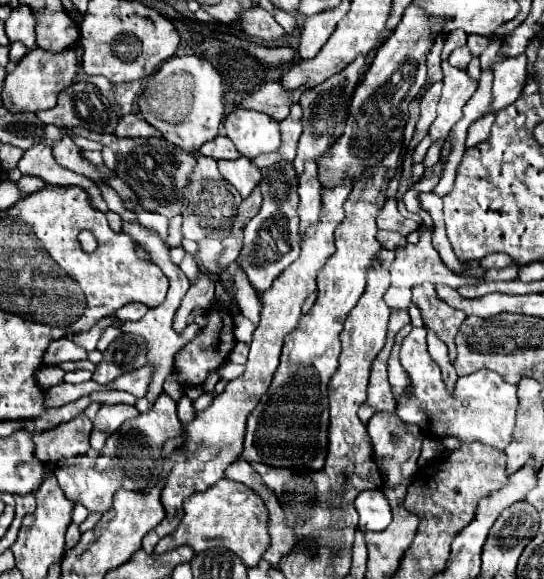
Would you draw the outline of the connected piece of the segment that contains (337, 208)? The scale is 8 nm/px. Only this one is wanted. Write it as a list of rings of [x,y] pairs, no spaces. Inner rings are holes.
[[[346,179],[342,185],[336,185],[332,189],[322,189],[322,213],[320,221],[314,227],[306,229],[306,239],[302,239],[302,251],[300,257],[288,267],[288,271],[282,271],[280,277],[272,283],[270,289],[262,293],[262,321],[254,331],[254,339],[250,345],[250,357],[246,363],[244,375],[230,381],[226,385],[226,391],[216,395],[210,407],[186,425],[188,439],[182,445],[182,453],[172,453],[168,459],[168,479],[162,489],[162,505],[166,509],[166,519],[154,527],[142,543],[142,549],[152,553],[156,543],[174,531],[174,527],[180,523],[184,511],[182,501],[192,495],[194,491],[206,491],[210,489],[222,475],[224,469],[236,461],[240,455],[240,449],[244,449],[244,433],[246,433],[246,419],[256,409],[260,397],[268,391],[270,381],[274,377],[274,371],[280,363],[280,351],[284,344],[284,337],[293,331],[302,316],[302,303],[304,299],[316,289],[316,275],[328,261],[328,255],[334,253],[334,229],[344,219],[344,201],[348,193],[352,191],[352,181]],[[182,471],[182,475],[178,475]]]

